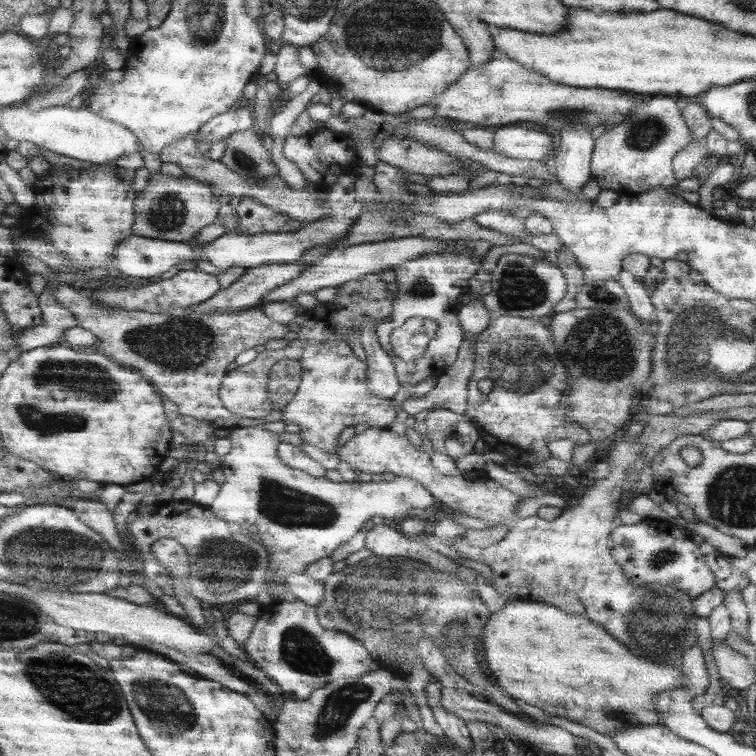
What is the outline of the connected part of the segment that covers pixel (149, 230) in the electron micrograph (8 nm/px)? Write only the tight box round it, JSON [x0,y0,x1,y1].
[135,170,223,242]

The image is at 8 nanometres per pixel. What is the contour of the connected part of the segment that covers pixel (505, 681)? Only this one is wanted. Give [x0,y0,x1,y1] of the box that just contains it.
[479,598,683,736]

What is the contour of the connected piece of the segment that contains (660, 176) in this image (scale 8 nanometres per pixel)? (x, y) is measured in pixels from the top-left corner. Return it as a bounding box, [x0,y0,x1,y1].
[591,96,693,196]

